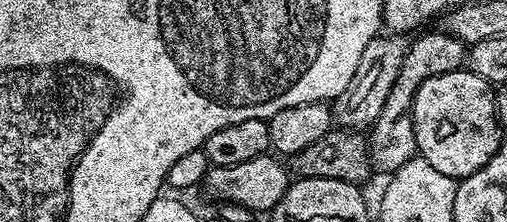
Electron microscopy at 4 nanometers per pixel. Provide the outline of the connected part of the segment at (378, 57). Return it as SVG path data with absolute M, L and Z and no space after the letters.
M387 32L369 40L365 52L359 57L357 72L353 72L349 80L349 88L333 100L333 118L340 127L363 132L375 125L377 116L381 116L381 108L385 108L385 100L389 100L397 72L401 72L408 45L408 39L399 32Z

